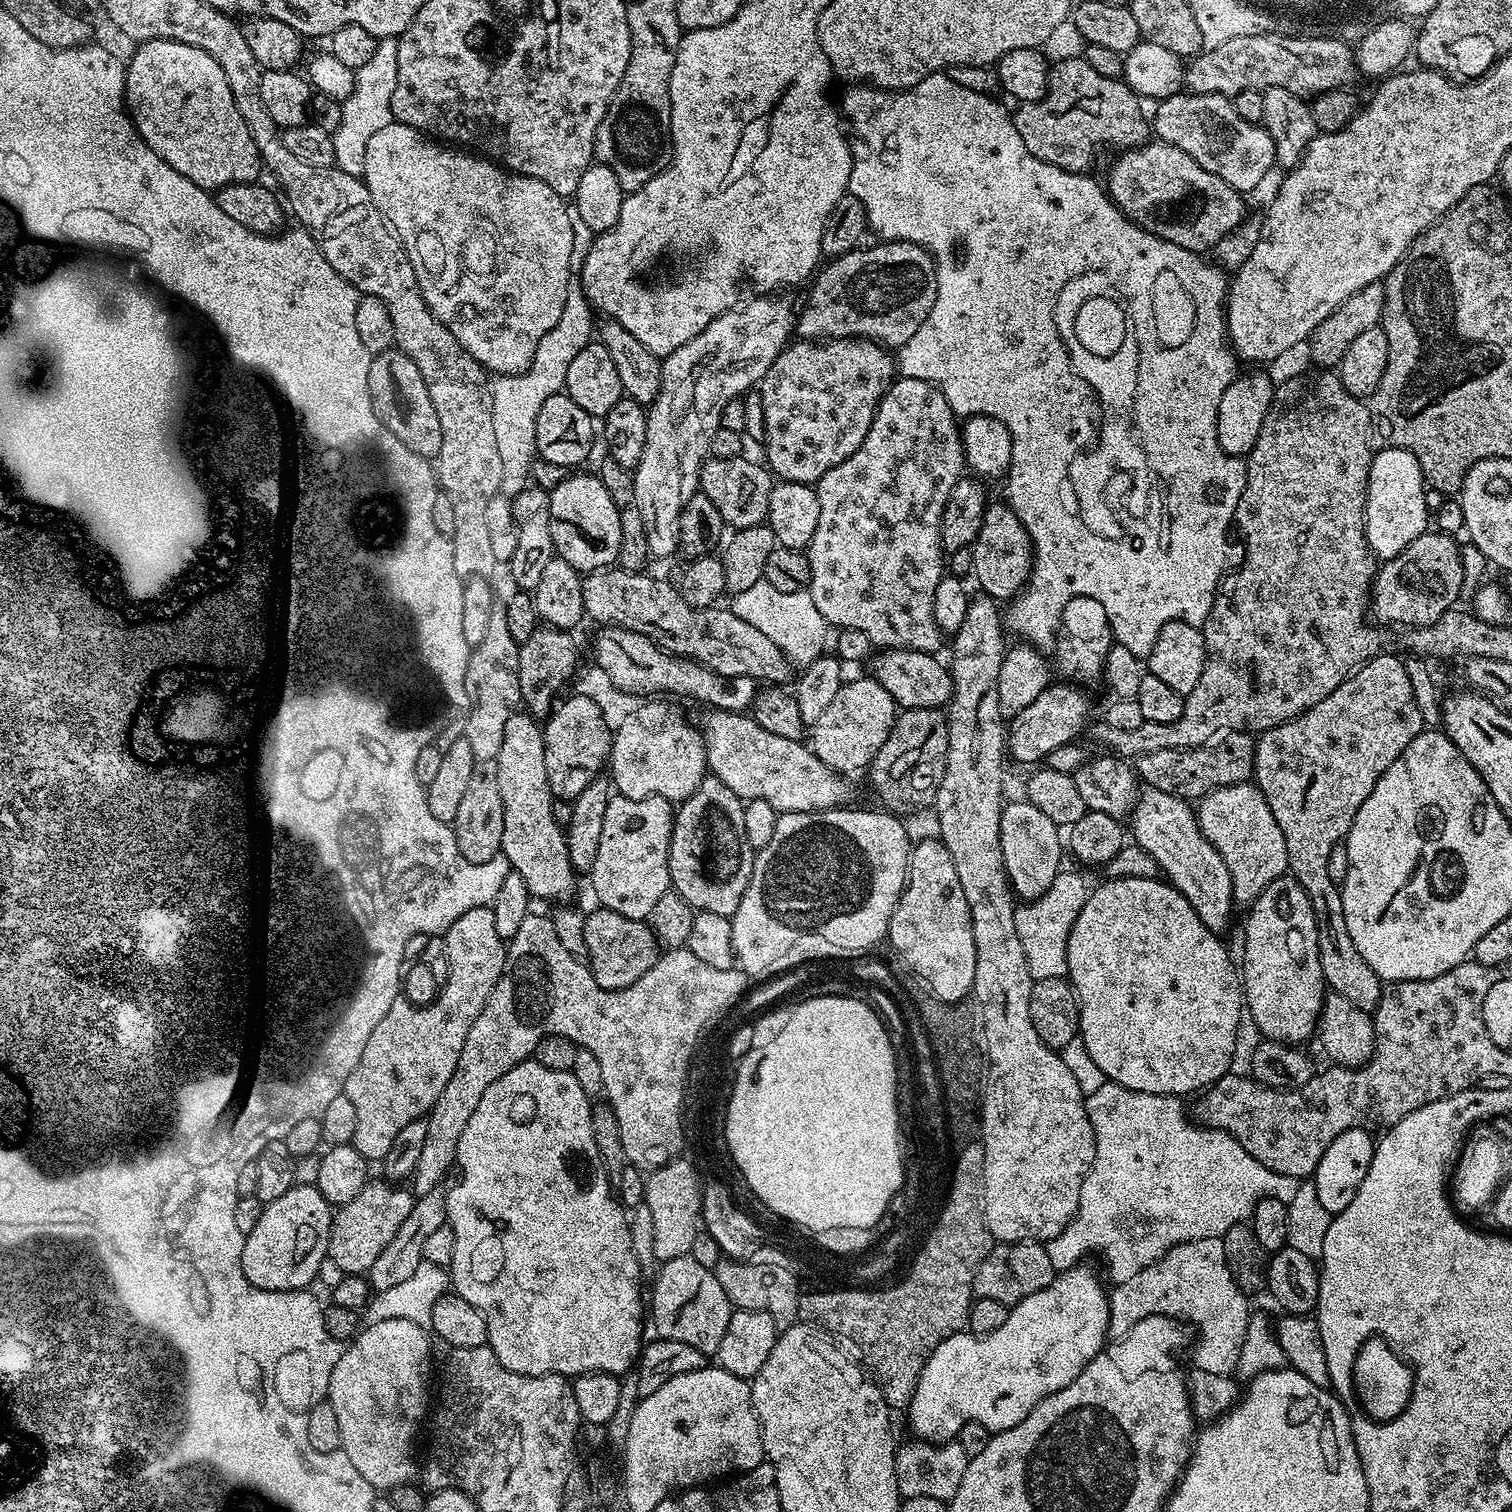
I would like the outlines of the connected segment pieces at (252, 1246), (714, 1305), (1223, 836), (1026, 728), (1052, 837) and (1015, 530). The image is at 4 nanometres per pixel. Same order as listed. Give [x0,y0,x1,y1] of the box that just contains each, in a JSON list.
[[241,1183,334,1292],[652,1255,734,1354],[1196,783,1288,905],[1006,683,1089,765],[1000,800,1062,901],[971,503,1034,602]]

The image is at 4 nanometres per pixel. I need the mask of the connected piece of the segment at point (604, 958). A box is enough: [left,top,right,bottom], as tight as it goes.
[584,908,662,992]

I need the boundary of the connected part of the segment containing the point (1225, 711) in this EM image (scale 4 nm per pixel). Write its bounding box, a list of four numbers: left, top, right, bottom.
[1091,370,1381,758]

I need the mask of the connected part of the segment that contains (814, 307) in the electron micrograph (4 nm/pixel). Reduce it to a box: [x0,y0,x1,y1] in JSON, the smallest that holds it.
[794,240,938,350]

